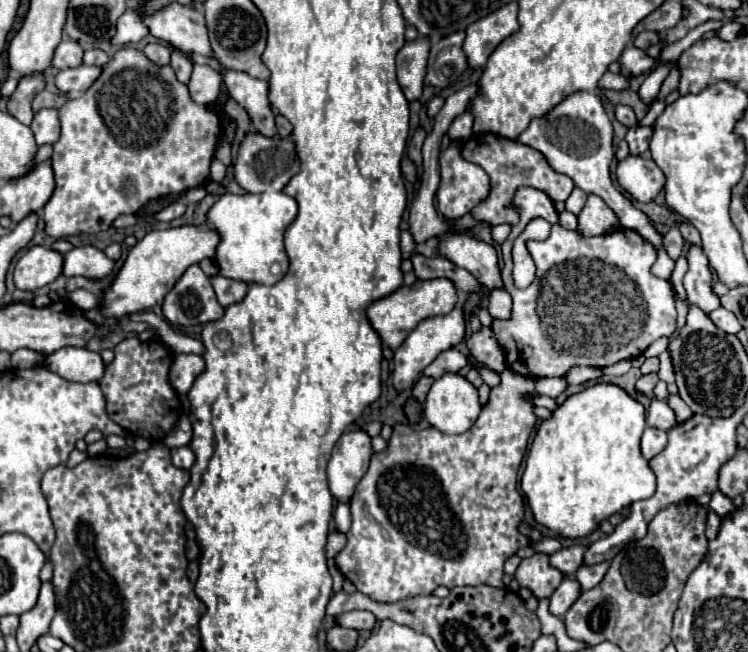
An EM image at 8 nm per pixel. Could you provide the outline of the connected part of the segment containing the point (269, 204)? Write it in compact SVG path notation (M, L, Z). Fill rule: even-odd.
M243 193L243 195L221 195L215 205L207 211L207 227L211 223L213 231L219 235L219 245L215 251L215 263L219 273L229 279L245 283L275 285L289 269L289 257L285 253L283 235L285 229L297 217L297 201L287 193ZM273 265L281 267L283 275L273 275Z

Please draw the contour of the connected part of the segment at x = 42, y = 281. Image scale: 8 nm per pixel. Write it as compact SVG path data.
M35 245L31 247L15 265L13 281L17 289L35 291L61 275L63 269L63 255L49 249Z

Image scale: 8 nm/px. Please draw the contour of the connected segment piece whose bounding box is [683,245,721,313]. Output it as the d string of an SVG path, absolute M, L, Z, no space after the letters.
M693 245L689 247L685 257L687 257L687 263L689 263L687 275L683 279L683 287L687 291L687 299L693 305L697 305L701 311L711 313L721 303L719 303L719 297L715 297L713 291L711 291L709 261L707 261L703 249L701 247L693 247Z

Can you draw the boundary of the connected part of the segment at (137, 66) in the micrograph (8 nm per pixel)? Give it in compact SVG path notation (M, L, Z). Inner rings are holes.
M133 47L119 49L83 95L67 99L67 103L59 109L59 121L61 139L53 145L51 157L57 187L43 207L43 219L47 223L45 231L55 239L107 231L113 219L125 213L137 213L151 199L179 195L185 189L205 185L217 143L221 139L217 113L191 99L187 85L177 81L173 67L155 65ZM127 183L133 183L135 193L125 193Z

